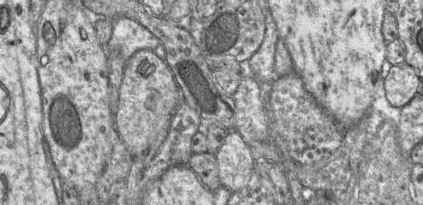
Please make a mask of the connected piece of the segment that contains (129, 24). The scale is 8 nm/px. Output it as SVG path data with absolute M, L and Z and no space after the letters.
M119 17L112 20L112 35L105 47L106 51L119 51L127 62L135 52L149 49L164 60L164 47L149 30L130 18Z

